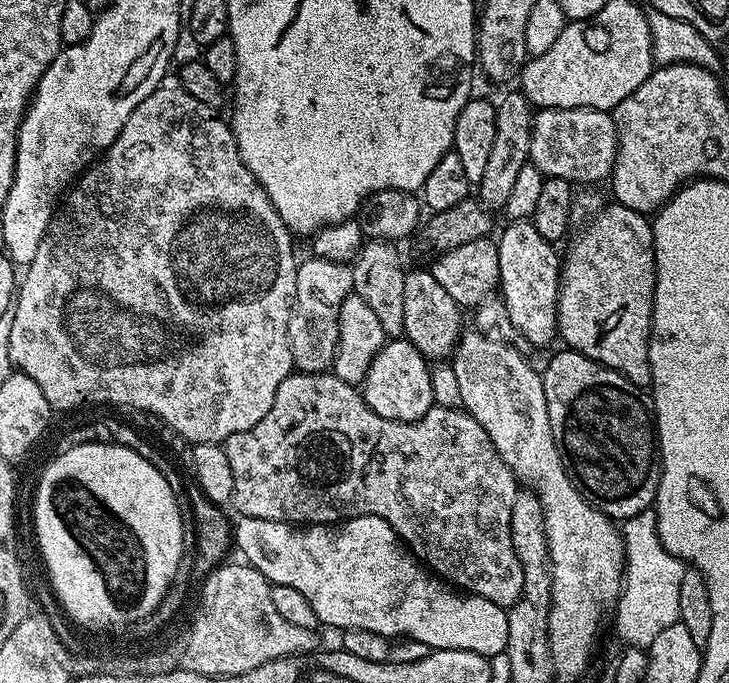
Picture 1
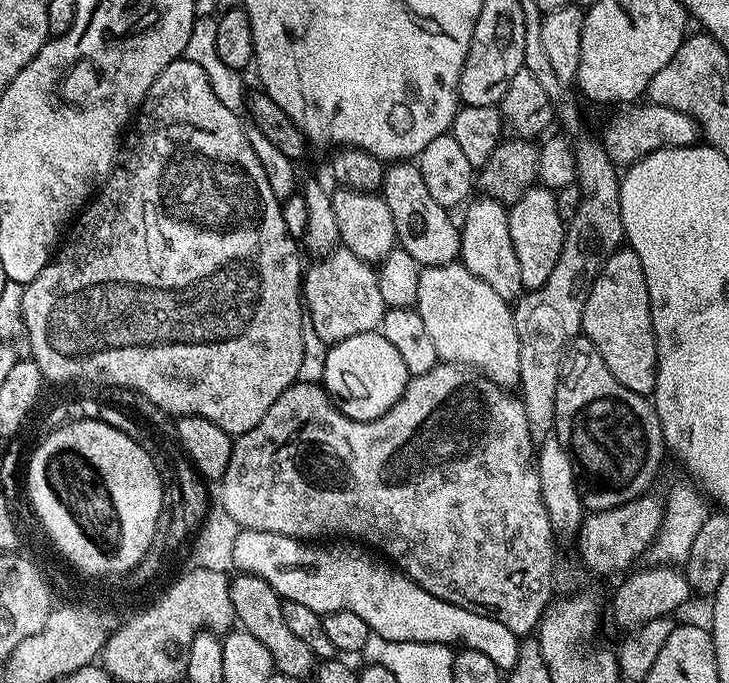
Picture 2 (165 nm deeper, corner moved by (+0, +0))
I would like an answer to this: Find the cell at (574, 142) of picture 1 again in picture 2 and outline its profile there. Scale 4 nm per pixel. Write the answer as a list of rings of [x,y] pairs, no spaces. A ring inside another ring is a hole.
[[[644,102],[639,106],[628,106],[617,112],[620,113],[605,126],[602,137],[606,154],[617,166],[631,166],[659,148],[687,148],[697,143],[698,132],[693,121],[676,108]],[[640,106],[641,108],[636,108]]]

